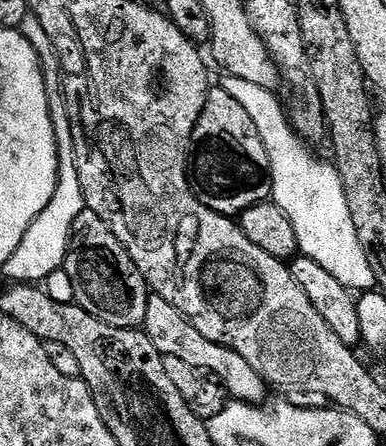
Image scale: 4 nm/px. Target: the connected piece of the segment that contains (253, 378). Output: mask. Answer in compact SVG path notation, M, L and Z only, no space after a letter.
M157 296L147 297L144 331L163 356L179 358L184 360L184 364L192 364L192 368L202 371L211 379L219 378L226 385L226 390L230 393L229 397L233 401L255 404L267 401L265 398L266 394L268 395L268 387L266 381L256 372L256 368L252 368L252 364L248 364L244 356L232 352L232 348L224 348L224 344L216 344L208 340L208 336L200 336L200 332L196 332L189 318L185 318L180 311L172 308L168 300Z

